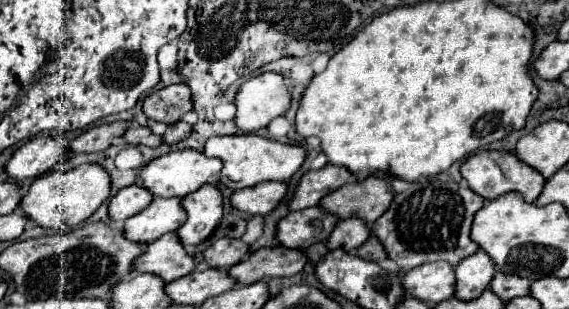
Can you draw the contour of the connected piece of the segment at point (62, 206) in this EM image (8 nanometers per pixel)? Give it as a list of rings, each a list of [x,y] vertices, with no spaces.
[[[80,165],[64,173],[46,173],[32,181],[30,191],[22,197],[20,207],[24,215],[38,227],[64,231],[64,227],[76,227],[84,223],[100,205],[110,197],[110,175],[100,165]]]

